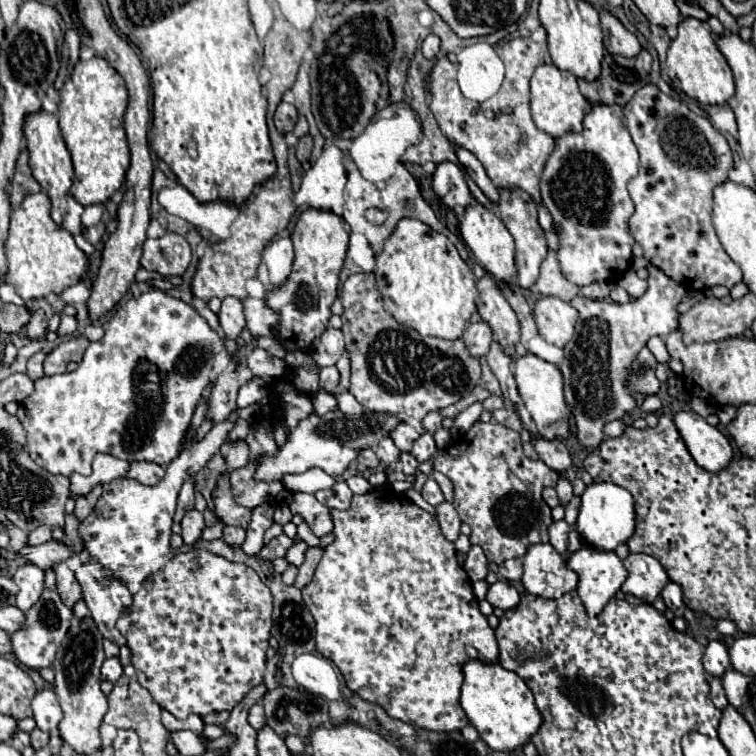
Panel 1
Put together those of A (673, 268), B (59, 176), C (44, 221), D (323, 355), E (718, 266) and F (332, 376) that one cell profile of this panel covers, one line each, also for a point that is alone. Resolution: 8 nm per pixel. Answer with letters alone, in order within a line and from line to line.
A E
B
C
D
F

